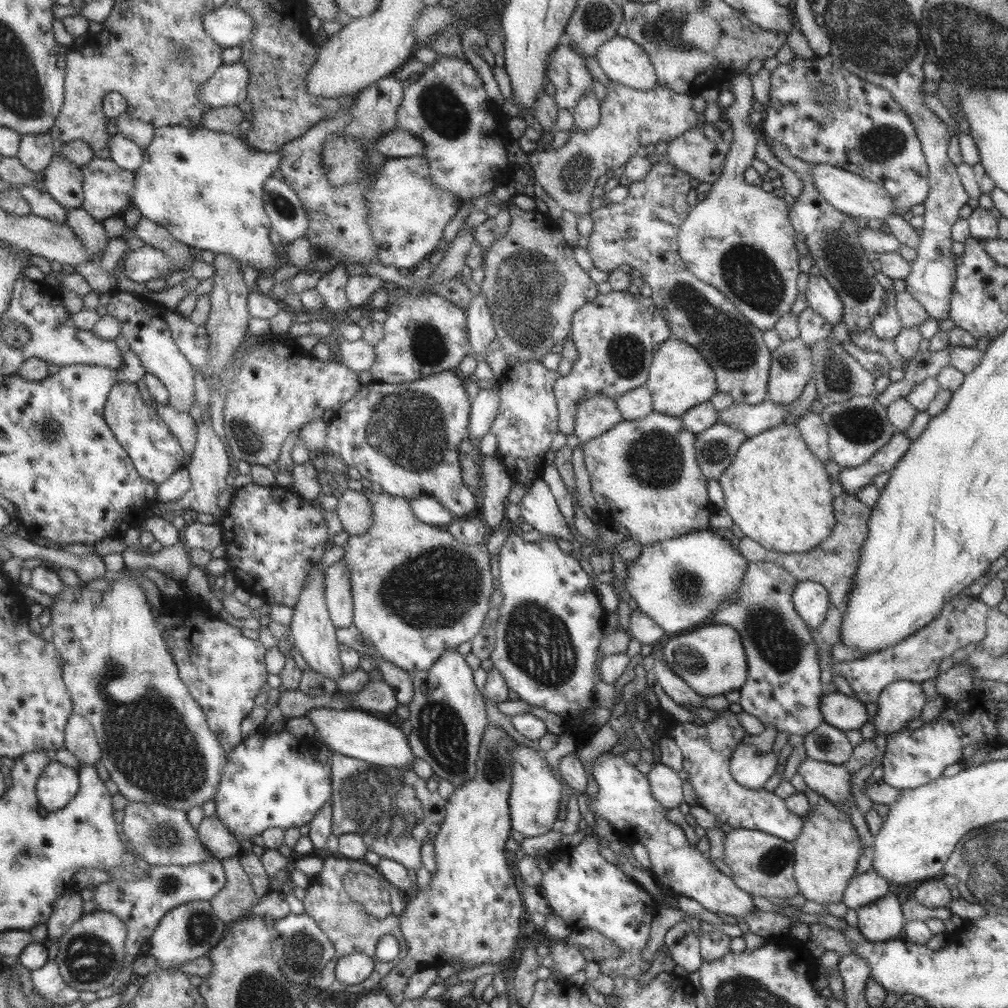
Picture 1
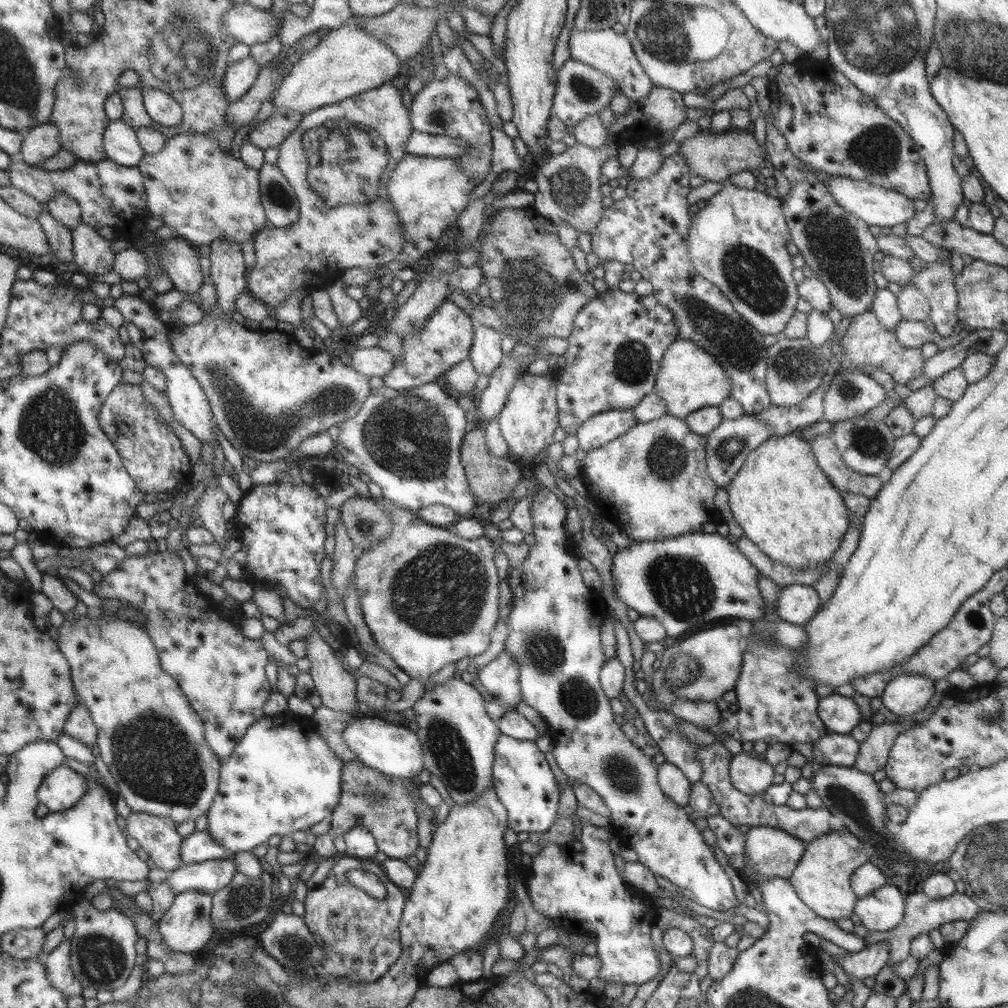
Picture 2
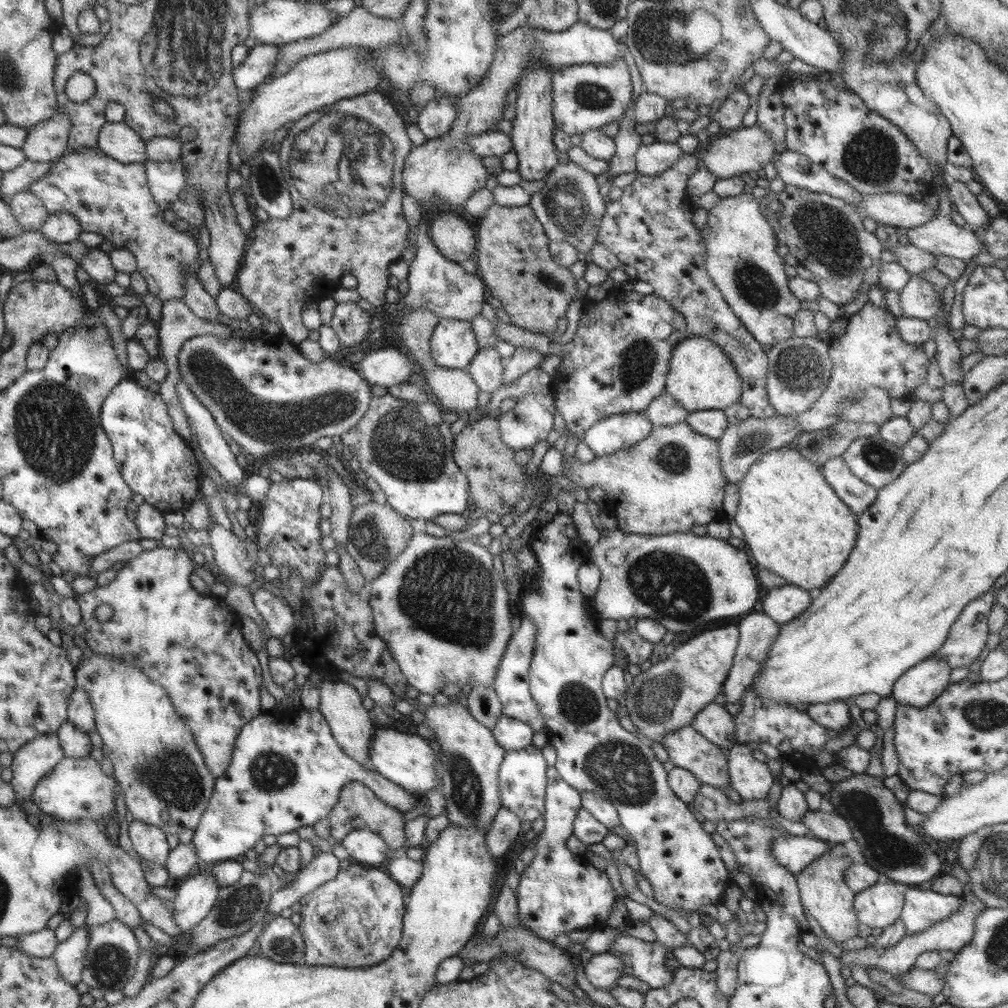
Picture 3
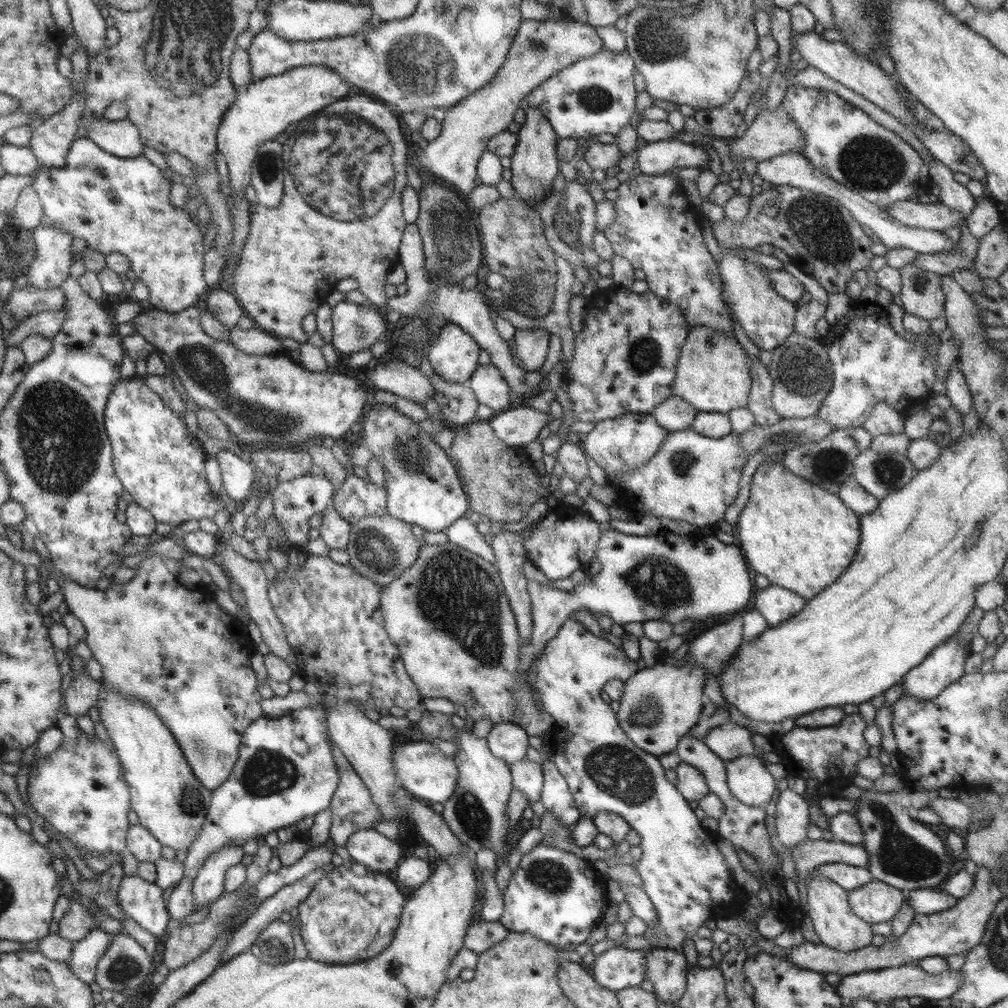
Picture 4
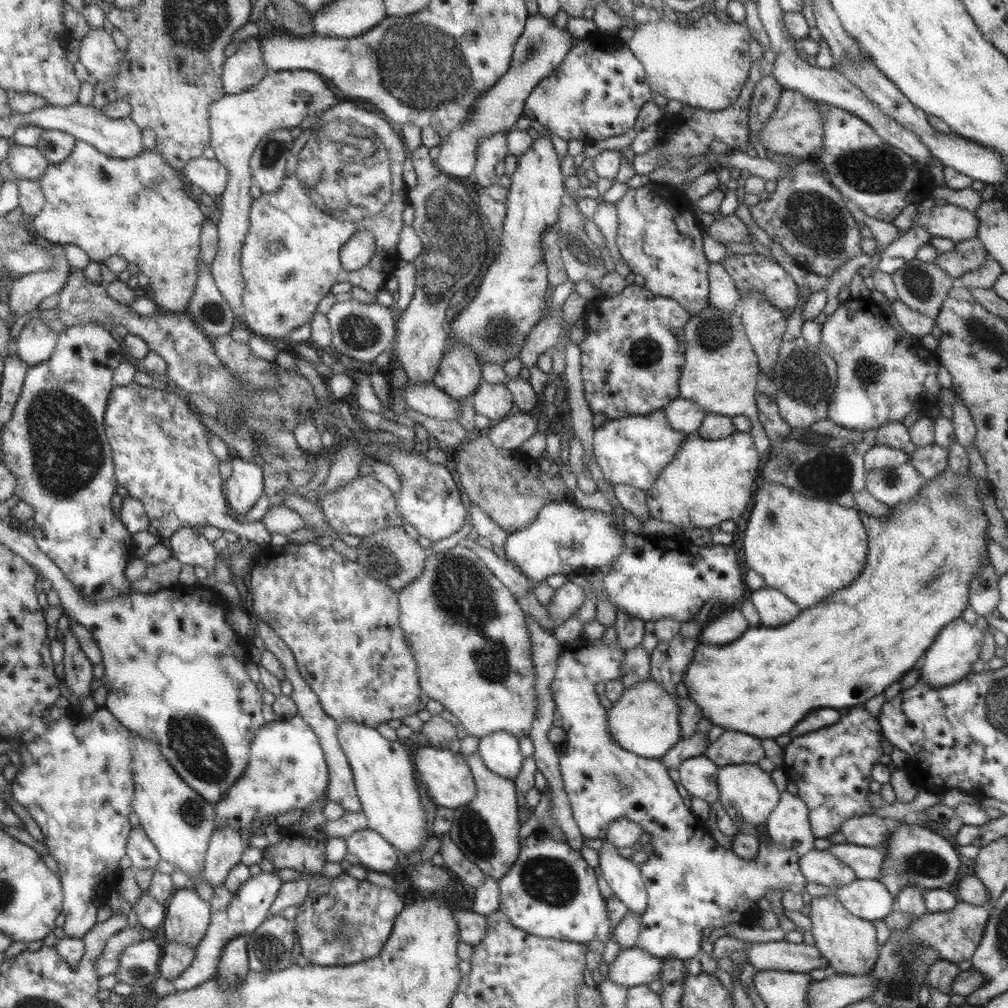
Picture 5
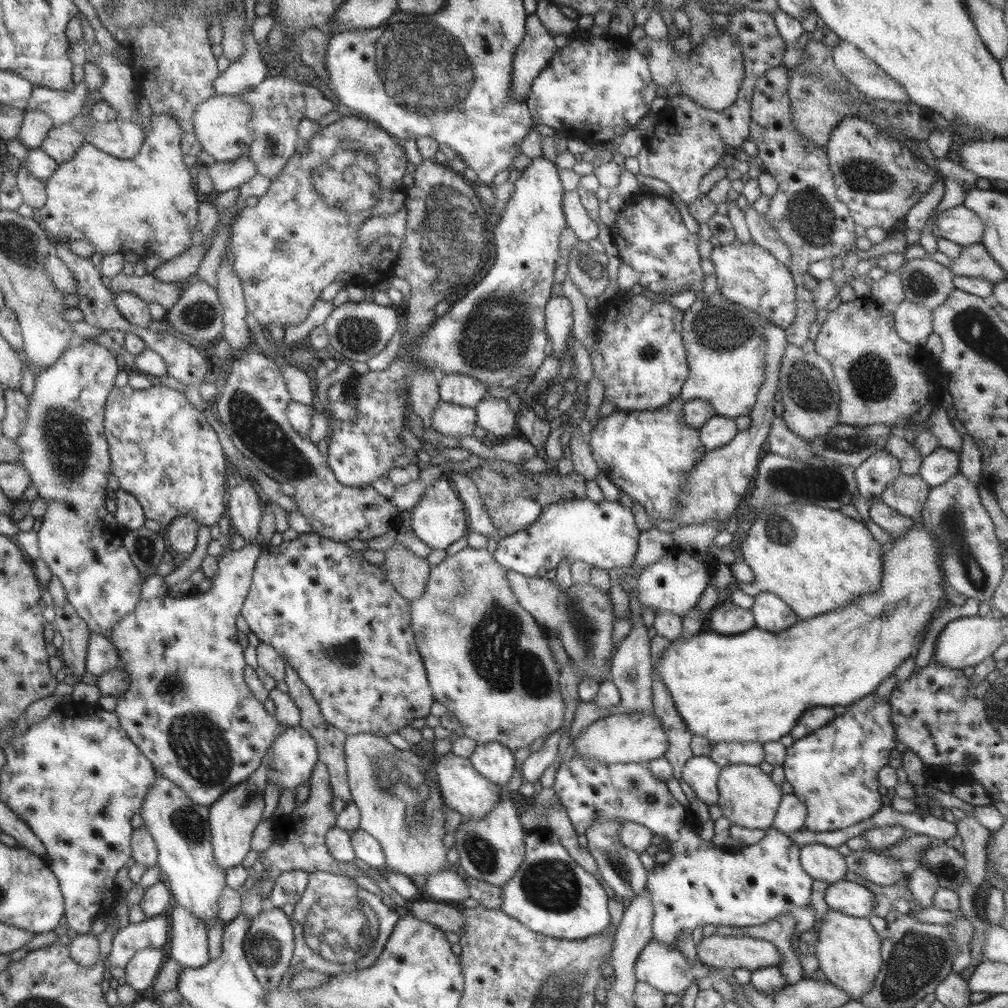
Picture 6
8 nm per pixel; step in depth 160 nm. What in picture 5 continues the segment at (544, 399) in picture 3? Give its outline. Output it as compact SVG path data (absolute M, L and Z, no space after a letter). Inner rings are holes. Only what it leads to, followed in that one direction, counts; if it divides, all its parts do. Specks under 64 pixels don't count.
M512 411L505 418L487 428L487 436L493 446L503 449L517 449L536 432L536 422L528 412Z

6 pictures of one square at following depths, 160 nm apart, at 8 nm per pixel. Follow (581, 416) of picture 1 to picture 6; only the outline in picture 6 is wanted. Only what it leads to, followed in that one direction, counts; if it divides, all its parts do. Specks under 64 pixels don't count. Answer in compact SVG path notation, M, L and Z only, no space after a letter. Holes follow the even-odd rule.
M680 398L670 400L667 404L652 411L617 411L600 416L587 434L593 460L601 473L605 474L619 491L627 494L635 506L651 517L651 519L668 520L675 515L677 497L681 495L681 483L701 458L703 446L699 440L699 430L685 424L682 418Z

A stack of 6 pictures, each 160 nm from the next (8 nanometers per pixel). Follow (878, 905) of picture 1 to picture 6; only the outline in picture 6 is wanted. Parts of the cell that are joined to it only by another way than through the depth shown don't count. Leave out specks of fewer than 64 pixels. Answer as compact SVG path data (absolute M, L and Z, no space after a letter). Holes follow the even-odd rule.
M843 878L828 884L823 898L831 910L861 918L869 917L874 907L872 906L872 894L863 885Z

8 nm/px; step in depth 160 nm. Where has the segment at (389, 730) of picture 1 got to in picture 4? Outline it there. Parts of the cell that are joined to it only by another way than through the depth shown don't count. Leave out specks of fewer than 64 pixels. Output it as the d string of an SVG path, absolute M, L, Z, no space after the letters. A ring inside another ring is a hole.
M409 742L393 746L392 761L394 774L397 775L399 784L413 797L417 797L426 804L439 802L443 804L453 794L457 784L457 767L453 757L446 756L429 742Z

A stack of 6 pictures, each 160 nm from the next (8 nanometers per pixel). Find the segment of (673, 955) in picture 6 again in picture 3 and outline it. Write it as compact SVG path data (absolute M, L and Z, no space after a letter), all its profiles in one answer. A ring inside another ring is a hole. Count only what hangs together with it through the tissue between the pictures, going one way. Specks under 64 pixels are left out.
M607 952L591 955L588 962L583 964L583 972L587 981L595 988L608 991L615 987L615 981L623 976L623 964L617 956Z

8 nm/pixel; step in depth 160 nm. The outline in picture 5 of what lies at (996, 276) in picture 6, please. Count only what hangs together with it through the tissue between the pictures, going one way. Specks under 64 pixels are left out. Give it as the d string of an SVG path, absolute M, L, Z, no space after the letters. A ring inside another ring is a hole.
M974 236L956 242L949 252L938 253L933 264L957 281L966 272L979 268L986 261L985 256L981 241Z

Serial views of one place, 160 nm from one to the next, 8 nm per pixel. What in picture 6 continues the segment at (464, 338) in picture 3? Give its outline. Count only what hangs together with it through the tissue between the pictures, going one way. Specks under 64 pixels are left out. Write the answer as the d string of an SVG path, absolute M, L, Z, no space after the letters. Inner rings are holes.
M457 372L443 374L439 381L438 395L443 402L474 407L487 395L487 386Z

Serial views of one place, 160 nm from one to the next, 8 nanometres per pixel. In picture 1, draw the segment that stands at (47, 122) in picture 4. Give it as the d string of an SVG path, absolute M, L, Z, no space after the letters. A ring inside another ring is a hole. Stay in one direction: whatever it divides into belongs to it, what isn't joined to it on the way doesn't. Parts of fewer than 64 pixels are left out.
M49 133L21 135L16 157L24 167L38 173L51 162L55 145L55 140Z

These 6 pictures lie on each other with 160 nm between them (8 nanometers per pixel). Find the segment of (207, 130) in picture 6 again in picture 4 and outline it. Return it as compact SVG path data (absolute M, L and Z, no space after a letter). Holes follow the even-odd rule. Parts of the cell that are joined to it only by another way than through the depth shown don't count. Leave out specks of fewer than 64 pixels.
M297 66L277 76L251 81L245 92L235 96L221 118L216 133L216 150L225 158L231 193L225 198L232 224L232 239L228 246L229 256L224 258L219 286L231 289L233 273L240 260L241 251L250 231L249 205L245 188L250 184L250 169L258 146L273 140L277 134L296 122L308 118L333 104L349 92L350 84L341 80L337 73L326 66Z

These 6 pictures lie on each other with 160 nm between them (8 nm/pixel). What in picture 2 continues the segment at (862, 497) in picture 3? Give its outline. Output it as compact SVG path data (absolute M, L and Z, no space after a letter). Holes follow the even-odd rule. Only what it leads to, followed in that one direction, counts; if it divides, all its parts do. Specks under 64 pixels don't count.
M818 434L811 448L817 466L839 493L861 495L871 500L881 489L885 476L861 475L847 468L829 434Z

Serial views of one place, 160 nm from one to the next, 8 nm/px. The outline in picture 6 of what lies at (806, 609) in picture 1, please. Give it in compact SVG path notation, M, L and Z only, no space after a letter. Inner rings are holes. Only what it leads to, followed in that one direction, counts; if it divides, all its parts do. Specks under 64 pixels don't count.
M771 592L755 595L750 611L754 616L754 626L769 632L781 632L798 620L787 604Z

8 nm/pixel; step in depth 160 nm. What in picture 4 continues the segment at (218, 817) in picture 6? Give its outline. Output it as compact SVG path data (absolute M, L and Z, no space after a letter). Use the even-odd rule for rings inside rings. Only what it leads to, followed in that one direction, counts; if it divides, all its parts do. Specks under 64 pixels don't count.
M229 843L206 856L193 879L191 892L196 906L194 912L223 894L225 871L239 863L243 855L240 846Z

